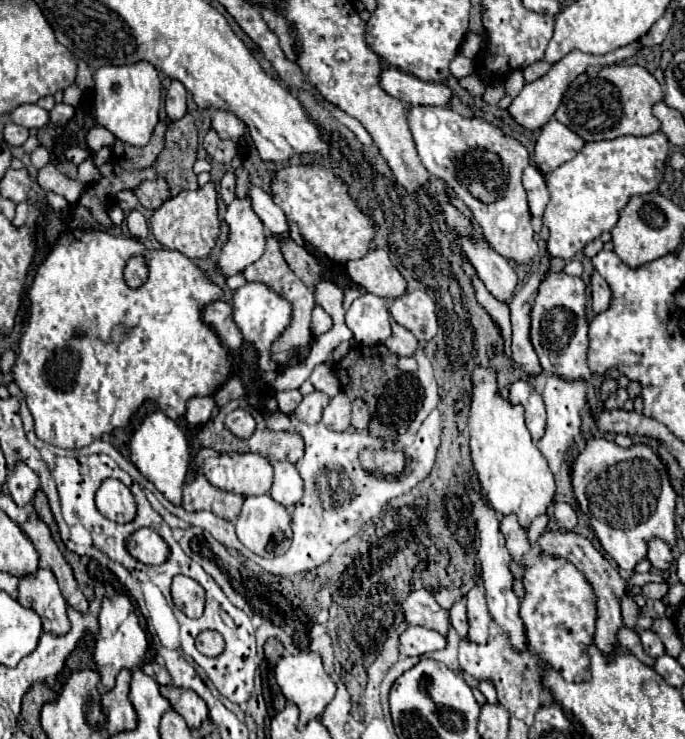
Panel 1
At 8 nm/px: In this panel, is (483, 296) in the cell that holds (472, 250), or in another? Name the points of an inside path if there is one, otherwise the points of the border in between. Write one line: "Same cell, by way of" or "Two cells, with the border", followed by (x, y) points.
Two cells, with the border (466, 259), (473, 265), (477, 276), (483, 281), (487, 290), (500, 303), (509, 305)

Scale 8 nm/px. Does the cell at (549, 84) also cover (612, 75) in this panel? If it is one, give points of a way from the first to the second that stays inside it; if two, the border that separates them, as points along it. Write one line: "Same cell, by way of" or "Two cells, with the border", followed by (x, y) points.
Two cells, with the border (554, 117), (569, 84), (577, 76), (586, 73)

